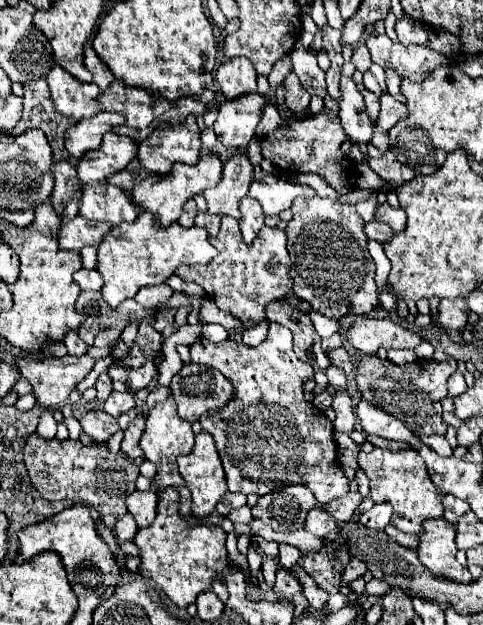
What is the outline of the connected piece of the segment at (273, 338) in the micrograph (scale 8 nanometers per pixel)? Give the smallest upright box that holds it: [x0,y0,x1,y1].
[190,322,348,506]

